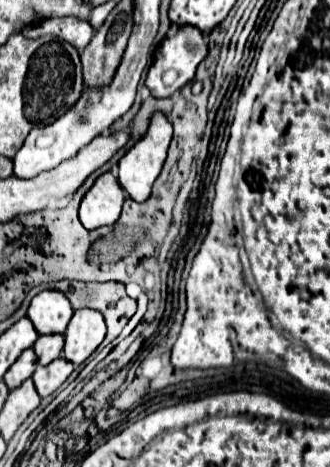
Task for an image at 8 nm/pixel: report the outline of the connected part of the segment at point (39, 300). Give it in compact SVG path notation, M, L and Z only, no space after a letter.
M41 291L33 297L29 307L29 321L39 335L65 333L67 323L73 315L71 303L61 291Z

